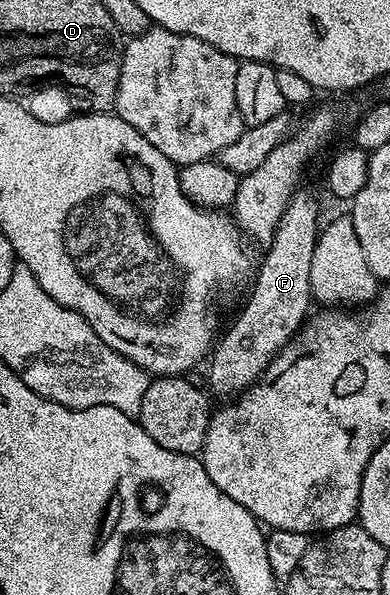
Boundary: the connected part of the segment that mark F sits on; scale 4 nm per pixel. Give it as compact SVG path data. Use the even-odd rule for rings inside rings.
M296 190L289 205L285 205L285 213L281 213L275 235L270 243L266 244L267 256L255 275L255 284L251 287L247 304L240 309L239 316L231 323L231 328L224 335L222 332L221 338L210 352L209 391L212 396L235 397L258 383L263 370L295 337L312 310L309 269L313 261L315 242L319 239L321 218L319 219L318 201L303 190Z

